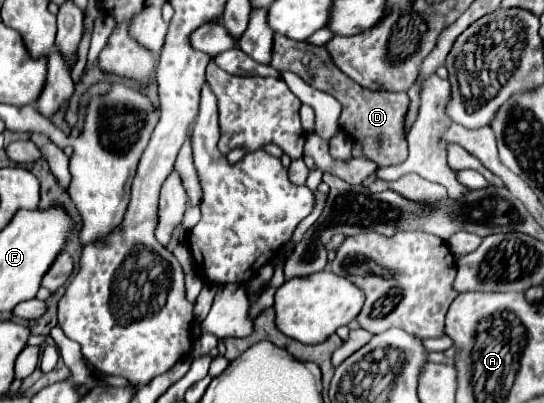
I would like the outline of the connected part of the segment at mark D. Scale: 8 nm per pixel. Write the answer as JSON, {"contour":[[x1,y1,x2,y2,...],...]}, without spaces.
{"contour":[[275,35,273,39,273,59,271,65,277,71,293,71,309,81,309,85,317,87,333,95,343,111,339,115,339,127,349,135,357,137,353,141,361,141,365,145,365,157,375,161,379,167,399,165,407,159,407,141,405,141,405,115,409,109,407,93,387,93,387,91,371,91,355,83,351,77,343,75,335,63,331,63,331,53,325,47,317,47,305,41,293,41,283,35]]}

